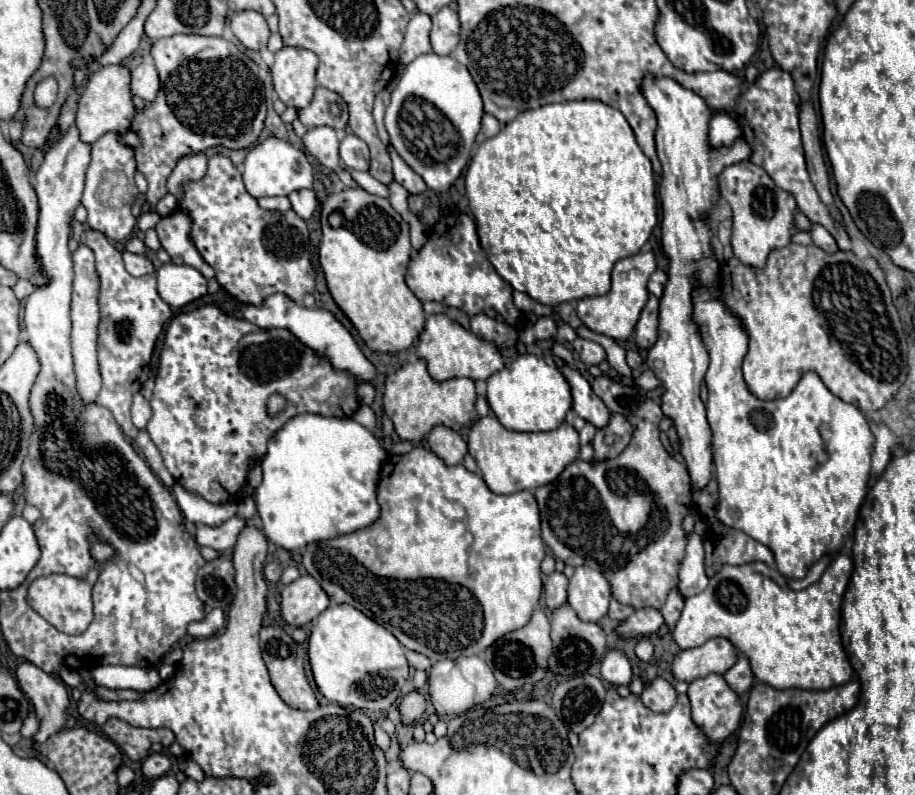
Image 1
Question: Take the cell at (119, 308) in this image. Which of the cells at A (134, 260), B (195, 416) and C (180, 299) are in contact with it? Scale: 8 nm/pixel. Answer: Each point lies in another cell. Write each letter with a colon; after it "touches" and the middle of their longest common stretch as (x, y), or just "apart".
A: touches (129, 272)
B: touches (169, 321)
C: touches (159, 294)

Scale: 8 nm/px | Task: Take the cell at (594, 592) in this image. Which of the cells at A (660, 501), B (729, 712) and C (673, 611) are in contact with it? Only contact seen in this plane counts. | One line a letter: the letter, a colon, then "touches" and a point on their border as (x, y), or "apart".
A: touches (601, 574)
B: apart
C: apart

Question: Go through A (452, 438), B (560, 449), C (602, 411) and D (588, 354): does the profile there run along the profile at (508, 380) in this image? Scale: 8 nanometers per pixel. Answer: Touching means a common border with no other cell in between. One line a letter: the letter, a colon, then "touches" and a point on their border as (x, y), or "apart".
A: apart
B: touches (523, 431)
C: touches (567, 384)
D: apart

